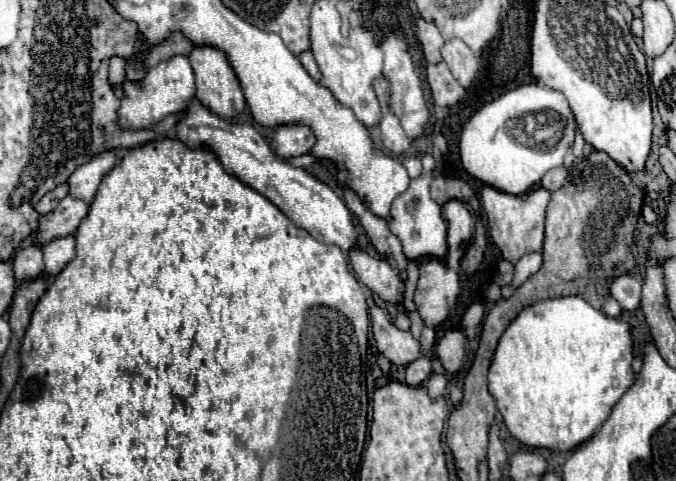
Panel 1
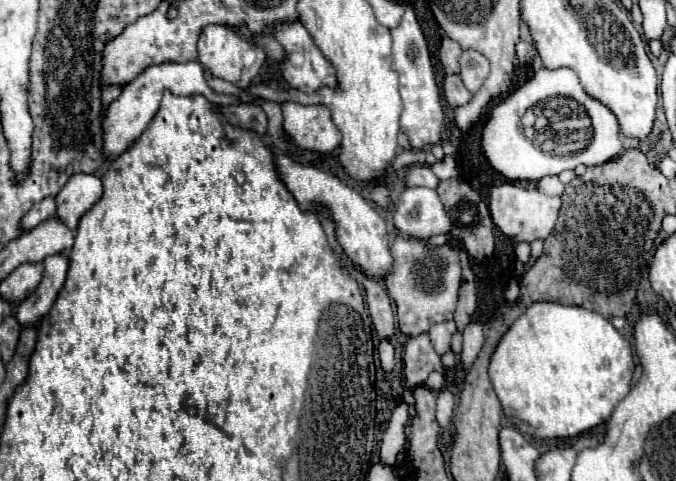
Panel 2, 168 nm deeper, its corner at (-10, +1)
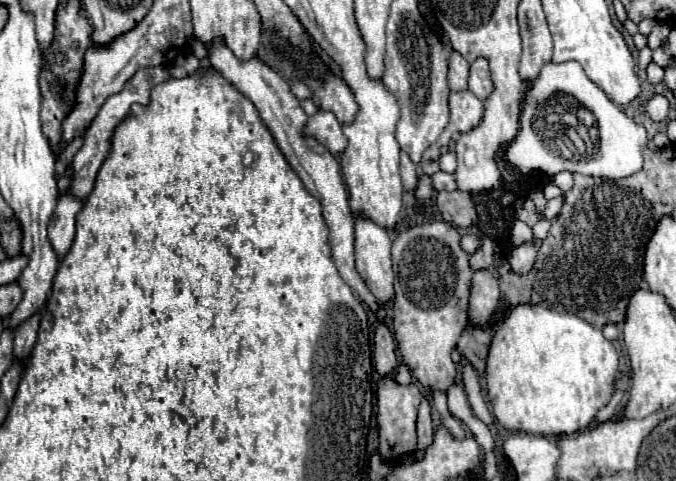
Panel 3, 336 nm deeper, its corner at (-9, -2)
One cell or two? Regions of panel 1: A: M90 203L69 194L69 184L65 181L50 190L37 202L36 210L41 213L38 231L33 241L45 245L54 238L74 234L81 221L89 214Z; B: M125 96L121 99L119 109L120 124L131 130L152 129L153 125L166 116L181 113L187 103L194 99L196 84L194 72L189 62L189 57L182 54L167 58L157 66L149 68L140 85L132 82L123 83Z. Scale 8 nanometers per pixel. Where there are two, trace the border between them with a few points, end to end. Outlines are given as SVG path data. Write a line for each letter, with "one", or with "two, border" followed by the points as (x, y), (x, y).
A: two, border (69, 194), (51, 211), (42, 215)
B: one

